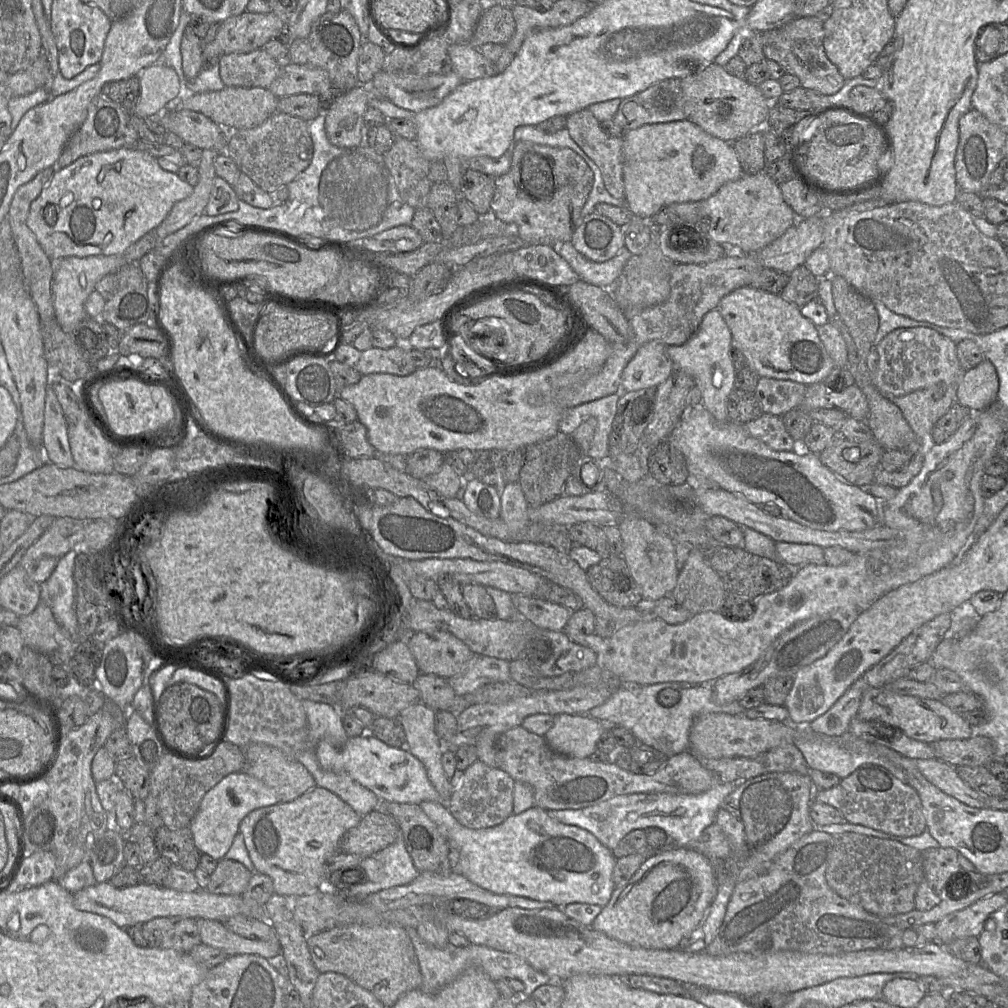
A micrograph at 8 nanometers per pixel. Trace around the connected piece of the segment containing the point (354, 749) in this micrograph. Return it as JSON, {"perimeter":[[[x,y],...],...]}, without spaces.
{"perimeter":[[[369,733],[349,737],[341,747],[336,747],[327,739],[321,739],[315,747],[315,753],[324,770],[349,775],[353,780],[371,790],[381,802],[419,805],[423,801],[440,801],[440,795],[430,782],[420,760],[407,748],[388,746]]]}

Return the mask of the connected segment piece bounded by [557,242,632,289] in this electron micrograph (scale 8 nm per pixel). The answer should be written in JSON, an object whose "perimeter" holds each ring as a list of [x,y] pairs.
{"perimeter":[[[571,242],[557,246],[558,253],[583,280],[591,285],[611,289],[632,254],[624,246],[617,255],[604,262],[593,262],[579,253]]]}

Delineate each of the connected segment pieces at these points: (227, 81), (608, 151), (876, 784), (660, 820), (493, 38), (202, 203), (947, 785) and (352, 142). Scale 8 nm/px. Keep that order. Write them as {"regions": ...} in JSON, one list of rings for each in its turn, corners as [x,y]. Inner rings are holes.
{"regions":[[[[262,48],[248,53],[222,54],[219,75],[226,87],[261,87],[268,89],[280,66]]],[[[588,109],[567,116],[571,138],[599,167],[606,190],[616,199],[625,200],[623,182],[623,137],[605,134],[600,122]]],[[[877,764],[859,767],[833,788],[815,790],[813,801],[834,807],[847,823],[866,826],[898,837],[918,836],[926,830],[923,807],[916,790]]],[[[726,782],[713,786],[707,791],[697,794],[669,794],[669,793],[635,793],[615,796],[599,804],[580,809],[546,810],[547,814],[560,823],[580,827],[590,832],[605,847],[613,850],[619,841],[629,832],[637,829],[657,827],[669,837],[676,846],[694,845],[706,827],[715,822],[716,814],[725,798],[735,790],[738,782]]],[[[499,4],[487,6],[477,21],[469,43],[475,48],[487,43],[505,45],[515,30],[512,9]]],[[[212,149],[202,151],[202,158],[197,165],[199,180],[193,192],[187,198],[175,203],[166,218],[155,228],[159,243],[204,213],[216,177],[214,161],[220,153],[225,152]]],[[[918,759],[915,762],[919,772],[945,794],[969,807],[988,809],[989,796],[969,787],[952,765],[939,759]]],[[[357,85],[349,91],[344,91],[327,108],[325,130],[328,140],[341,148],[353,148],[360,145],[361,130],[364,125],[363,116],[371,98],[369,86]]]]}

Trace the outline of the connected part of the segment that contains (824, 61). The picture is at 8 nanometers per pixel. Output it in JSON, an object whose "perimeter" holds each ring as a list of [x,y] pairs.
{"perimeter":[[[816,16],[794,17],[781,26],[759,33],[764,57],[776,61],[786,73],[798,77],[802,87],[823,95],[835,94],[843,87],[844,77],[825,53],[824,24]]]}

